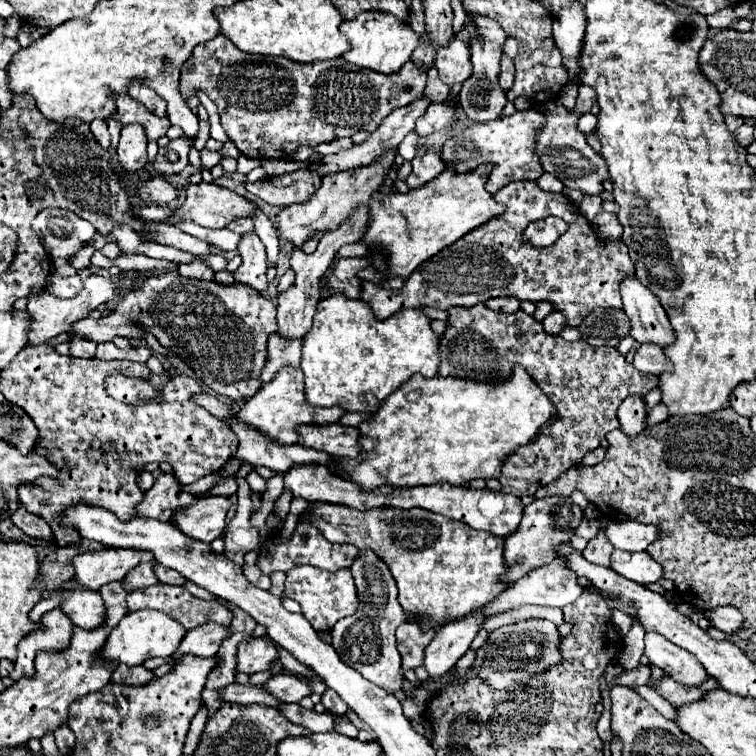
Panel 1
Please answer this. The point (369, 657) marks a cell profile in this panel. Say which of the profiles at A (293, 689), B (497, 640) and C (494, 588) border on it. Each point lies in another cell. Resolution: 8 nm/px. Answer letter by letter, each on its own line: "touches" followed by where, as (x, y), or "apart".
A: apart
B: apart
C: touches (390, 572)

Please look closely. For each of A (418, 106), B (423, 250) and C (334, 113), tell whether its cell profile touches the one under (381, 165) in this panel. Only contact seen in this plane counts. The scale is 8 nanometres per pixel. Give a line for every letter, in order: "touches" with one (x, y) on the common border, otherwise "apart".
A: touches (359, 166)
B: touches (372, 193)
C: apart

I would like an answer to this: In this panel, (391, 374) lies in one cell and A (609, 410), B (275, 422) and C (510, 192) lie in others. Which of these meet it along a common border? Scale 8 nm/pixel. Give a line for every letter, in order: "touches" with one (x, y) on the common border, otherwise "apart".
A: touches (439, 355)
B: touches (314, 405)
C: touches (388, 317)

